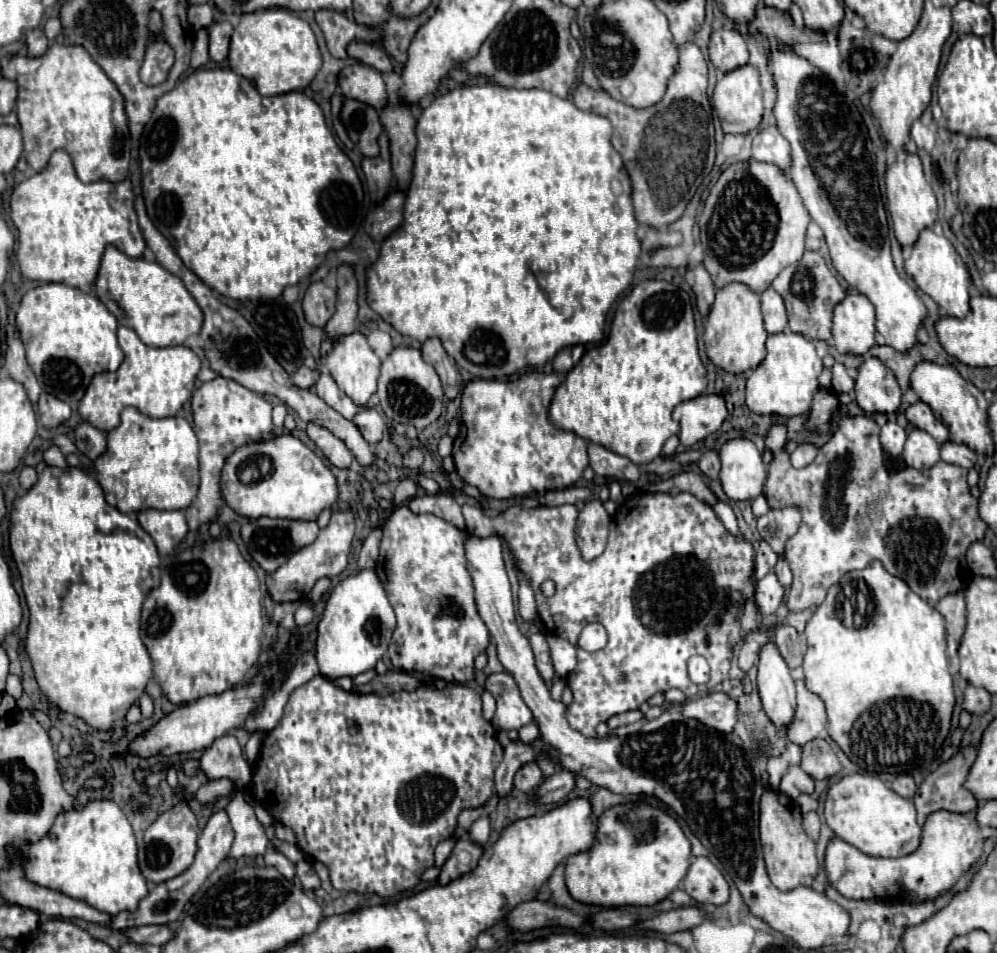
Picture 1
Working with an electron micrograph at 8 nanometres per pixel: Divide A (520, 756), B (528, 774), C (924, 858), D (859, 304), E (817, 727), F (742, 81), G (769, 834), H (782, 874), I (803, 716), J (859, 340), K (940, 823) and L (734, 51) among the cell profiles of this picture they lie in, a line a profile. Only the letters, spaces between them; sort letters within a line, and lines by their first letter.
A
B
C K
D J
E I
F
G H
L

